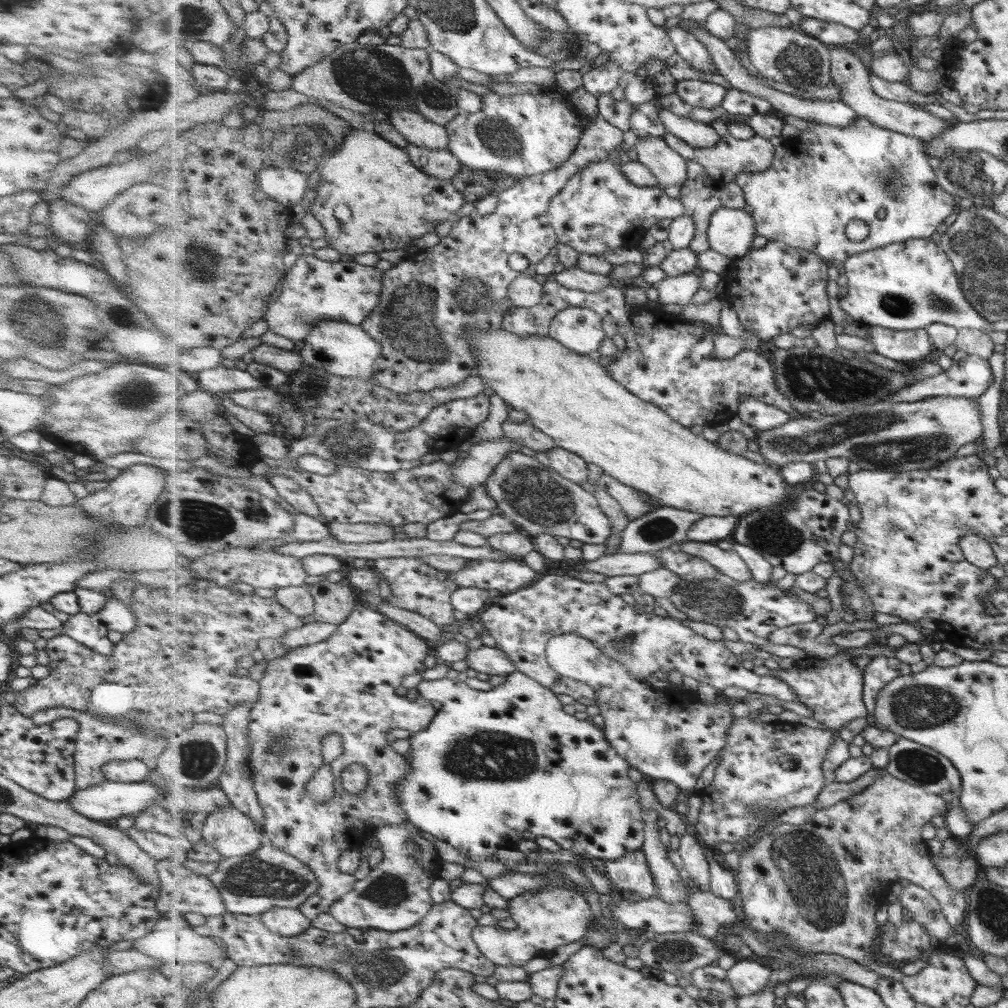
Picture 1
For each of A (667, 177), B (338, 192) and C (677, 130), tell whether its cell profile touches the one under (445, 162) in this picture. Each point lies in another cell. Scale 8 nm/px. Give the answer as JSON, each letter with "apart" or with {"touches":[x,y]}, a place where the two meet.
{"A":"apart","B":{"touches":[423,169]},"C":"apart"}

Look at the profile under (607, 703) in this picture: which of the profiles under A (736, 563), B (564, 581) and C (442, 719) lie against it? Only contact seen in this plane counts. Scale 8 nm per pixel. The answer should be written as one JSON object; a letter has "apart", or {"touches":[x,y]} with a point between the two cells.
{"A":"apart","B":{"touches":[585,681]},"C":{"touches":[615,748]}}

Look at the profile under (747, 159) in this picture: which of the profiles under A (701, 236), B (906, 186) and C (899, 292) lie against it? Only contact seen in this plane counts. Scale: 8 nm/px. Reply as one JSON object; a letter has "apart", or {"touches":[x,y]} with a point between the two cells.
{"A":{"touches":[707,170]},"B":{"touches":[760,171]},"C":"apart"}

